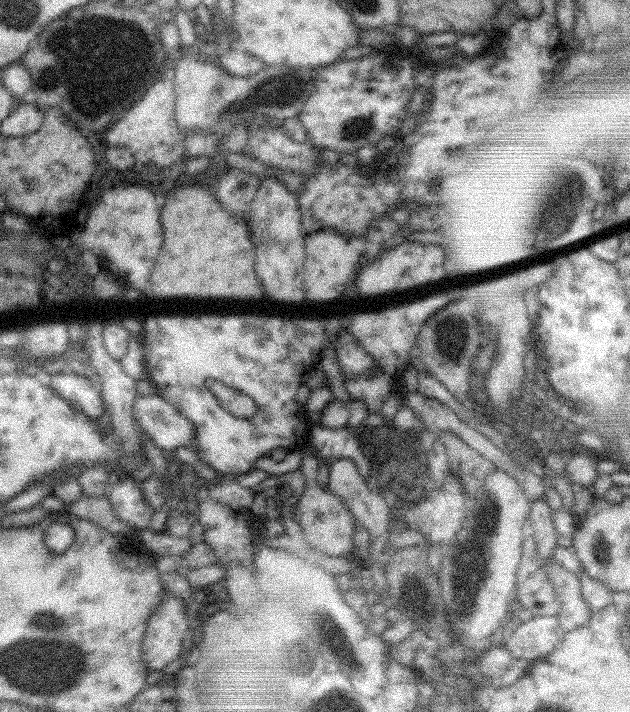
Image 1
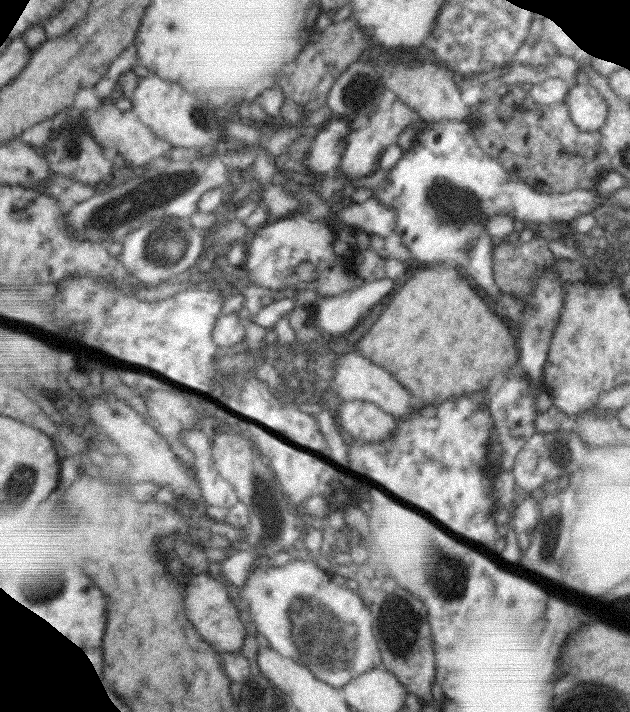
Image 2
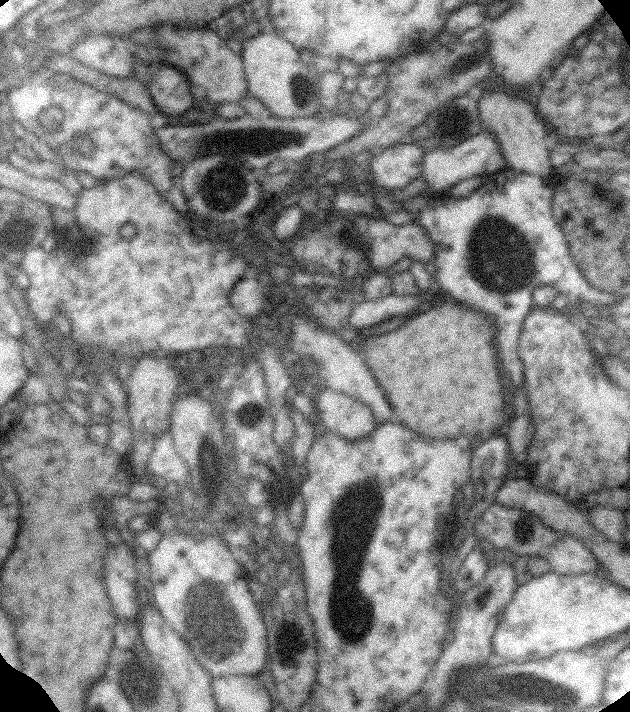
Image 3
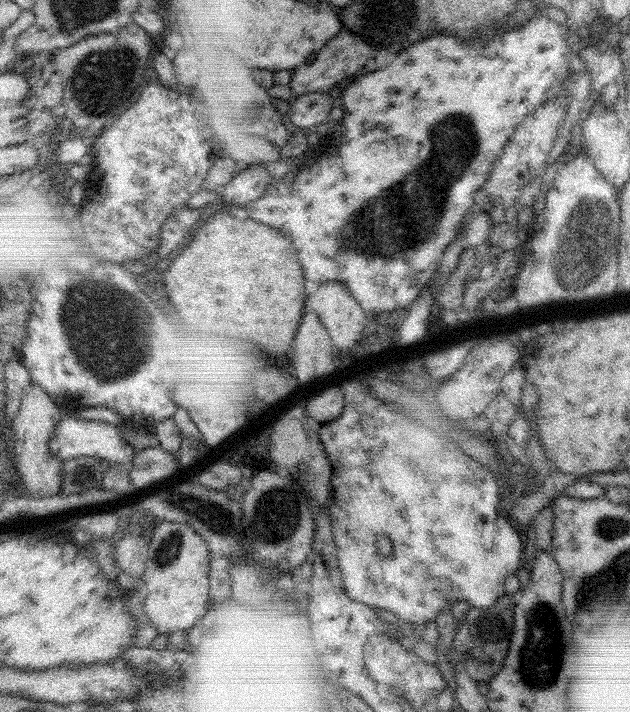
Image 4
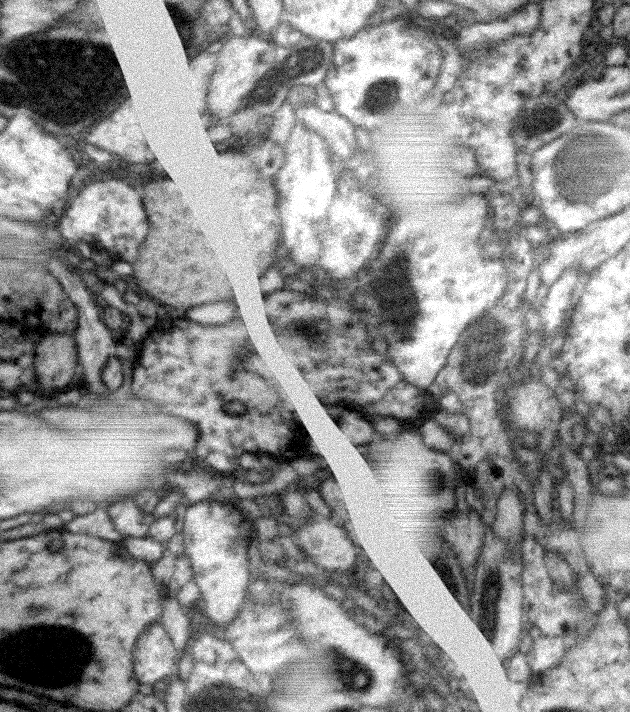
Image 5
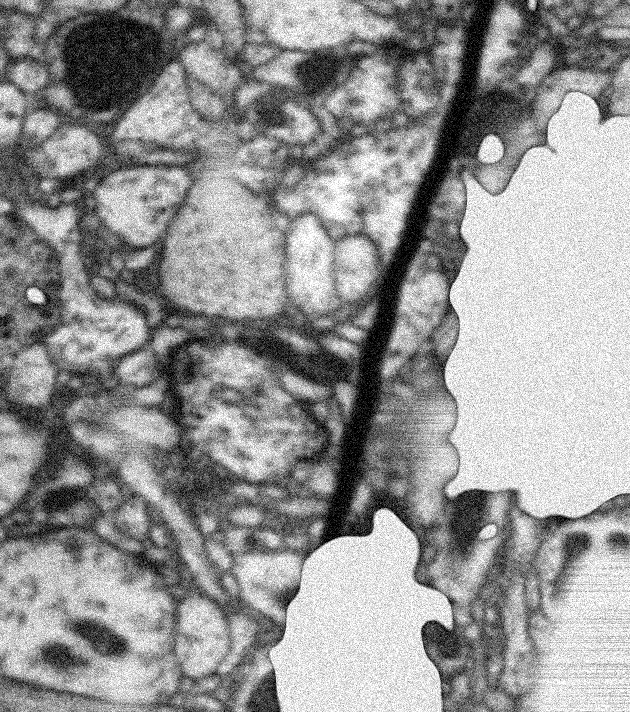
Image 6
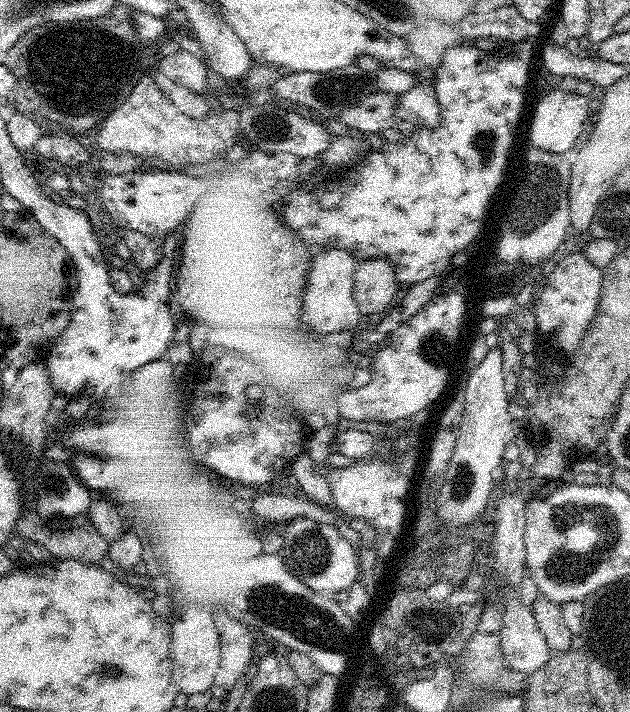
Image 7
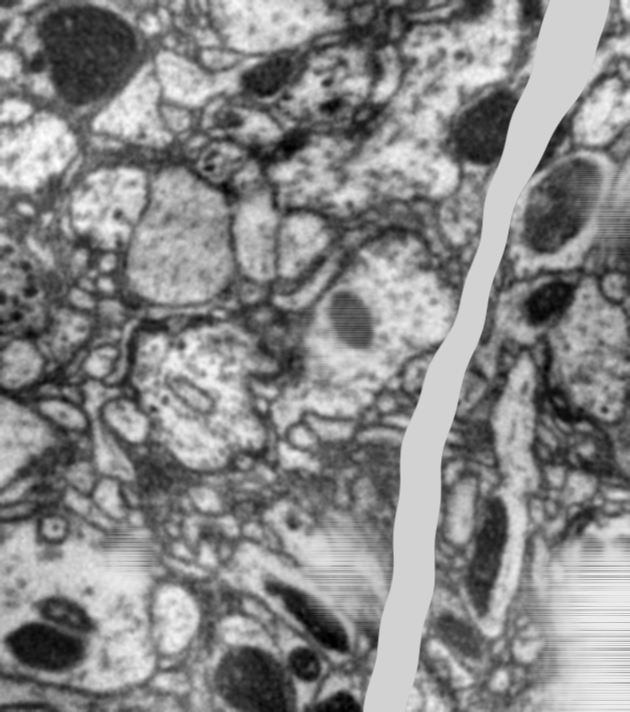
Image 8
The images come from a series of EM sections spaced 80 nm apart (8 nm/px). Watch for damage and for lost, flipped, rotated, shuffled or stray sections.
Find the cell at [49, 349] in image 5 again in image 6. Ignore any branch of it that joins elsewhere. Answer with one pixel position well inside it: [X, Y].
[31, 383]

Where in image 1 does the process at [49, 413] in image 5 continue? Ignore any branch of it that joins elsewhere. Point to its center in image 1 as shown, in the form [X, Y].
[77, 390]

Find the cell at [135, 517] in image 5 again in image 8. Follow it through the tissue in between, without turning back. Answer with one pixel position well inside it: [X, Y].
[108, 496]

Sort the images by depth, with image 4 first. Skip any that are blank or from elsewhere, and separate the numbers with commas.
4, 3, 2, 7, 6, 8, 1, 5

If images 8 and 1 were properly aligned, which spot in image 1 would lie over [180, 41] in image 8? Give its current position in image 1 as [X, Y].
[199, 44]

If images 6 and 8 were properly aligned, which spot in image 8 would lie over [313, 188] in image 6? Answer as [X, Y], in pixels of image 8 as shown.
[264, 178]

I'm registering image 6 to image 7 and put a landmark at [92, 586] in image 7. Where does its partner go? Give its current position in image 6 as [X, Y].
[89, 557]

